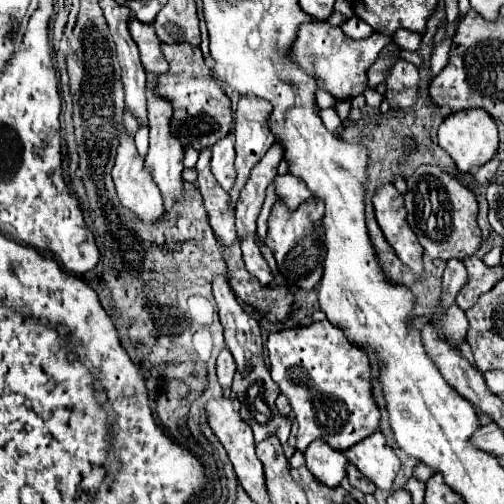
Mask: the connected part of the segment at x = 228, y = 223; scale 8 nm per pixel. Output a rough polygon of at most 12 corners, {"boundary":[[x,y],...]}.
{"boundary":[[210,149],[200,153],[198,189],[220,245],[236,241],[228,193],[210,171]]}

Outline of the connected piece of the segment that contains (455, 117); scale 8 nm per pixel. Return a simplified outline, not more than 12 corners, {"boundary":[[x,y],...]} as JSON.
{"boundary":[[484,109],[450,113],[438,145],[460,173],[496,155],[498,129]]}

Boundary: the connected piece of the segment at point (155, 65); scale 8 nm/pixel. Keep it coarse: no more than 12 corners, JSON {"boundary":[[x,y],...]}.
{"boundary":[[128,23],[146,73],[160,75],[168,63],[154,27]]}

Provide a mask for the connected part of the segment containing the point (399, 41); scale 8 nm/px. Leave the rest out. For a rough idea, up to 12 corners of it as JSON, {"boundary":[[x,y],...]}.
{"boundary":[[408,29],[394,33],[394,43],[406,51],[420,47],[420,35]]}

